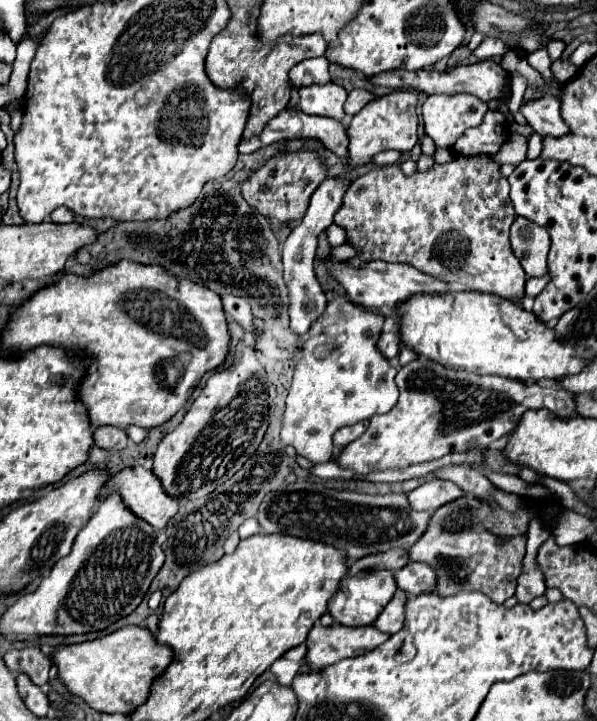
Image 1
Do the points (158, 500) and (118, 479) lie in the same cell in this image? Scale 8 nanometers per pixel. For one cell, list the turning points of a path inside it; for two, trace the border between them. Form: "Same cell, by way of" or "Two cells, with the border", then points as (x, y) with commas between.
Same cell, by way of (138, 491)

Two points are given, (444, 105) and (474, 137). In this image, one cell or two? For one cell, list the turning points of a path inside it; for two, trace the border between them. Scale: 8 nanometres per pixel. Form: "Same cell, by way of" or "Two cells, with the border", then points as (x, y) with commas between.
Two cells, with the border (452, 149), (453, 144), (469, 128), (474, 128), (481, 124), (485, 114), (490, 109)

